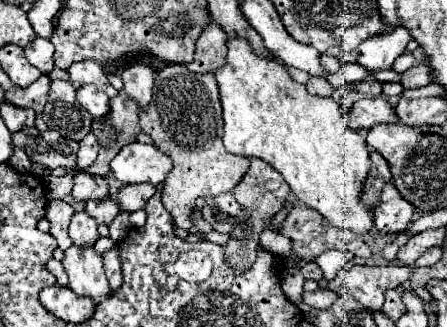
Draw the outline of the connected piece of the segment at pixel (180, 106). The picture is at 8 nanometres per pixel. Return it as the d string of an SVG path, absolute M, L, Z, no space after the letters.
M167 65L155 75L153 99L139 113L141 131L153 139L153 145L173 159L173 171L165 179L163 205L181 229L191 229L199 197L229 193L249 169L249 159L233 155L223 147L221 103L213 73L193 75L185 65Z

